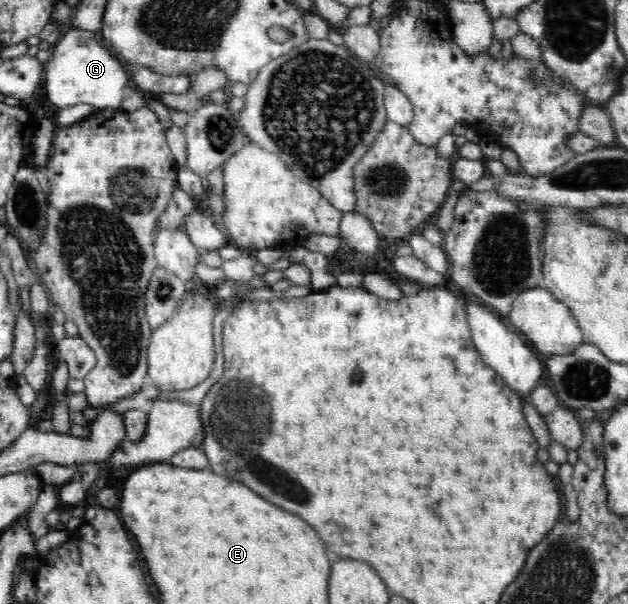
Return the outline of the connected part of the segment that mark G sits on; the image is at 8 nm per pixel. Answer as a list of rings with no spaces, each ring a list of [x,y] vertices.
[[[65,25],[62,36],[55,43],[51,58],[44,64],[44,69],[43,86],[46,96],[59,110],[75,104],[91,104],[94,108],[103,110],[123,107],[124,92],[128,85],[128,67],[101,45],[98,33]]]

